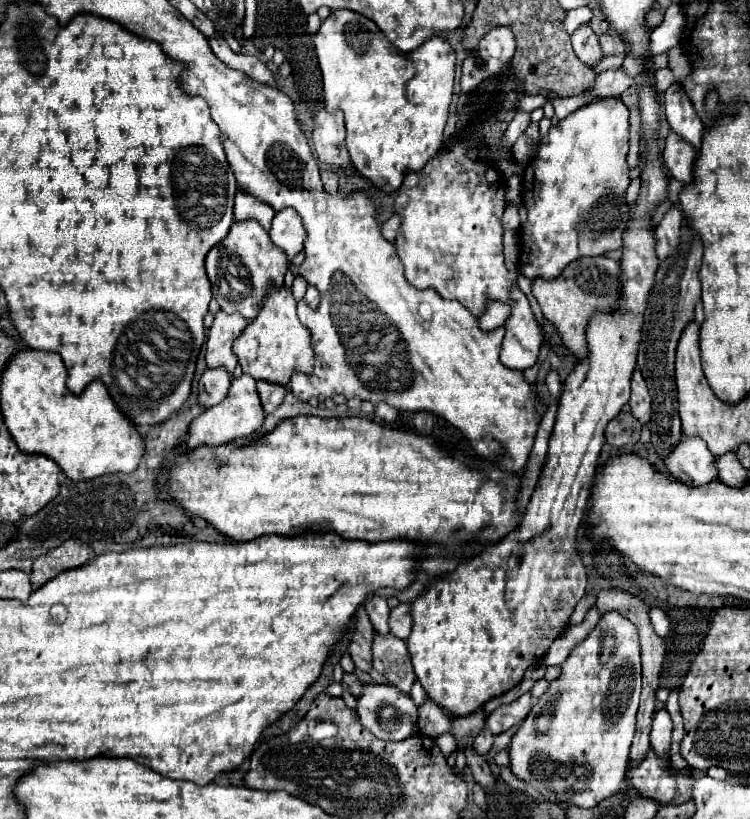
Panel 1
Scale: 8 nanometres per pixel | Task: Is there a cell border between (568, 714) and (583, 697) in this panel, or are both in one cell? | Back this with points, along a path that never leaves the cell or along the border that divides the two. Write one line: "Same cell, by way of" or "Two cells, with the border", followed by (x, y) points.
Same cell, by way of (568, 711)

